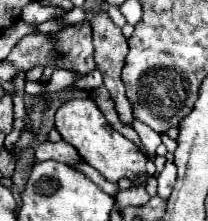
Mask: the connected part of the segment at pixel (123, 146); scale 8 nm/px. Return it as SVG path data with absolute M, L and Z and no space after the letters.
M90 97L72 99L64 103L56 111L54 125L56 125L56 131L62 135L62 139L78 151L82 161L92 165L96 171L100 171L104 179L112 183L118 183L124 177L130 181L138 181L138 177L146 171L148 159L138 151L138 147L132 141L128 141L124 135L108 127L102 111L96 107L96 103Z

